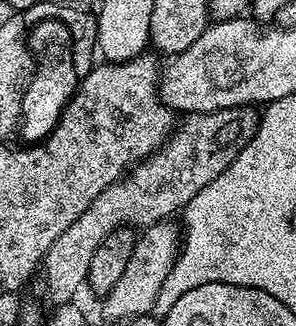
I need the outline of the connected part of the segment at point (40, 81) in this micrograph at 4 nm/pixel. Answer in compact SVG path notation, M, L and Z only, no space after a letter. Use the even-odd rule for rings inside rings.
M49 18L31 26L28 31L28 46L35 55L35 74L22 97L22 116L19 134L29 144L44 141L59 125L59 120L69 99L78 89L79 75L73 55L74 37L70 25Z

